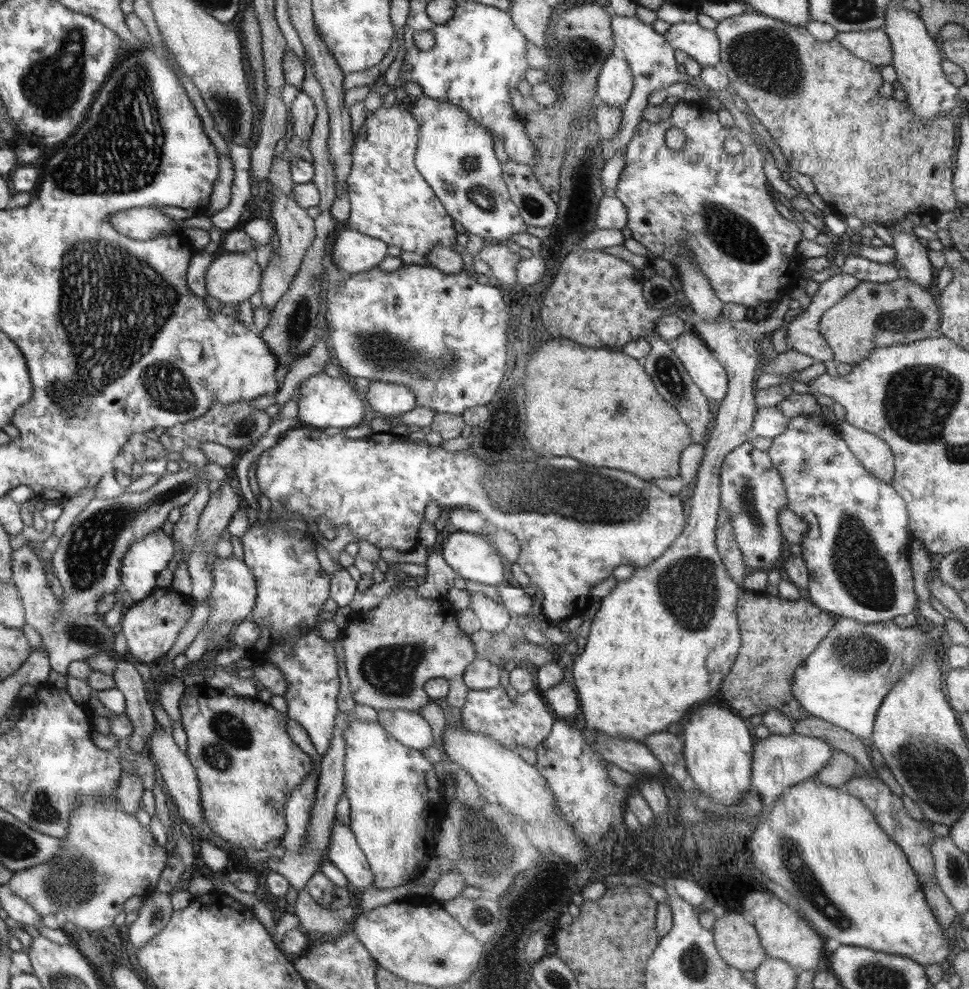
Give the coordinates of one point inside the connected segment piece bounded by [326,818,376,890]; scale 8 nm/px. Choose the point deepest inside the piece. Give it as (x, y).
(344, 852)

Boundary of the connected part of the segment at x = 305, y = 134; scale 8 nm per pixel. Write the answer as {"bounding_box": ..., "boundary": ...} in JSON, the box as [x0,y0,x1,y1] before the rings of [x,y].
{"bounding_box":[290,91,317,143],"boundary":[[[299,91],[290,106],[290,116],[294,127],[293,140],[295,143],[308,143],[317,118],[316,105],[311,96]]]}

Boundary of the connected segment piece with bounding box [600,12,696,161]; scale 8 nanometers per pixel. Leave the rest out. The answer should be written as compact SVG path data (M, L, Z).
M614 12L612 13L611 27L615 46L618 46L624 52L624 58L627 60L633 74L634 88L630 98L621 108L623 112L622 126L618 129L616 138L600 142L602 159L606 161L611 156L614 156L616 151L622 151L630 143L636 126L643 120L642 111L644 111L646 106L650 105L648 102L650 92L662 87L667 88L667 86L680 81L689 83L696 81L694 78L678 72L678 62L674 58L674 48L664 38L664 35L654 31L653 25L640 21L638 17L620 16Z

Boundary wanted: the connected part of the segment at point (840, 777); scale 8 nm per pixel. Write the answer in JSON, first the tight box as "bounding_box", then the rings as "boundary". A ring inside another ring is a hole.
{"bounding_box":[812,751,857,788],"boundary":[[[834,751],[830,760],[812,779],[821,780],[825,785],[840,788],[855,776],[857,760],[842,751]]]}

